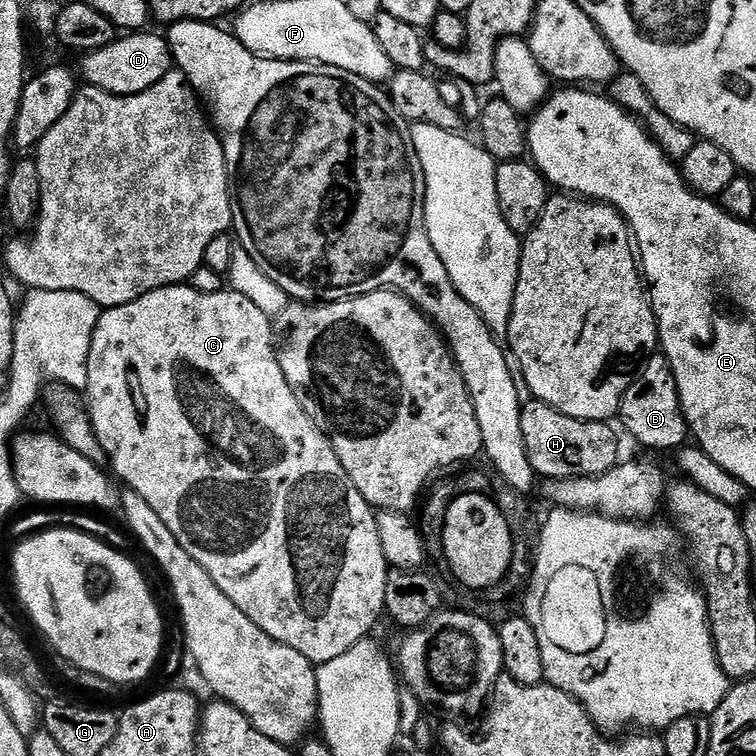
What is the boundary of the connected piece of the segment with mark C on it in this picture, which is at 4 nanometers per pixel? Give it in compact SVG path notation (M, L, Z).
M187 283L172 284L168 288L142 294L142 298L126 306L103 309L90 342L86 407L107 463L112 463L115 479L121 485L128 484L124 486L150 502L154 514L166 522L170 534L178 538L186 554L190 554L190 558L194 558L194 562L210 574L218 590L222 590L222 594L226 594L226 598L230 598L230 602L234 602L234 606L238 606L238 610L242 610L242 614L246 614L258 630L290 646L290 650L298 650L311 664L319 666L346 654L346 650L371 633L368 631L379 622L380 616L382 620L390 566L386 562L386 554L382 554L376 512L366 498L358 494L354 482L350 482L342 462L336 457L331 440L308 417L294 390L290 390L286 374L282 374L277 345L272 345L272 324L270 317L262 314L250 298L242 298L242 294L231 290L202 294Z

